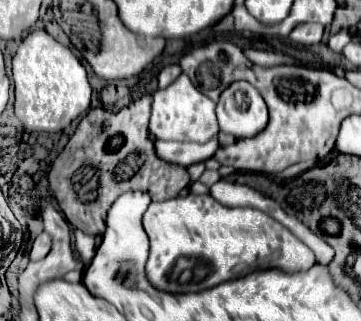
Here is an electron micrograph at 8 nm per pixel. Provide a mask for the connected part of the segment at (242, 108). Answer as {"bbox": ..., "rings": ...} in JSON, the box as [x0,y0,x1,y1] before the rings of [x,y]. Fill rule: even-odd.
{"bbox":[217,82,267,138],"rings":[[[233,82],[217,102],[217,120],[221,132],[251,138],[267,126],[267,104],[249,82]]]}

